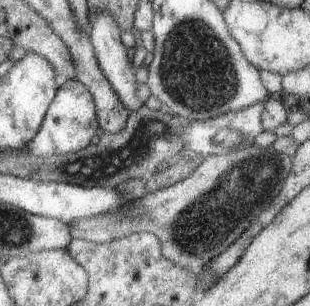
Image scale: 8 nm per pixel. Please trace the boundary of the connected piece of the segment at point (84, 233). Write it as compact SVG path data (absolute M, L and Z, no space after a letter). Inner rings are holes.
M247 144L244 148L231 150L223 155L206 156L184 180L161 188L158 192L144 193L141 198L132 199L132 202L122 206L122 212L116 210L112 214L99 214L71 221L68 224L70 236L72 239L98 244L128 236L131 232L152 233L160 242L162 256L182 270L199 275L205 264L228 248L248 228L253 218L272 202L272 198L280 192L284 179L290 174L290 168L292 157L274 152L270 146Z

